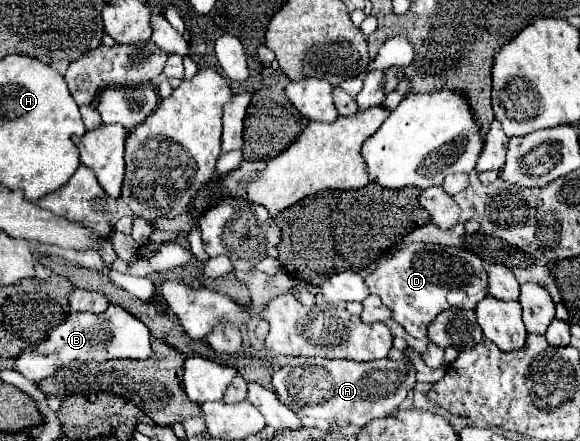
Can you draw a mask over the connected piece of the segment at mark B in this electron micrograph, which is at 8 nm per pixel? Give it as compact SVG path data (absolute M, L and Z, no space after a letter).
M108 305L98 317L94 313L70 313L58 327L50 331L44 343L22 351L16 359L16 371L30 381L40 381L58 367L68 367L72 361L106 361L106 359L146 359L150 357L150 331L134 315L118 305Z

